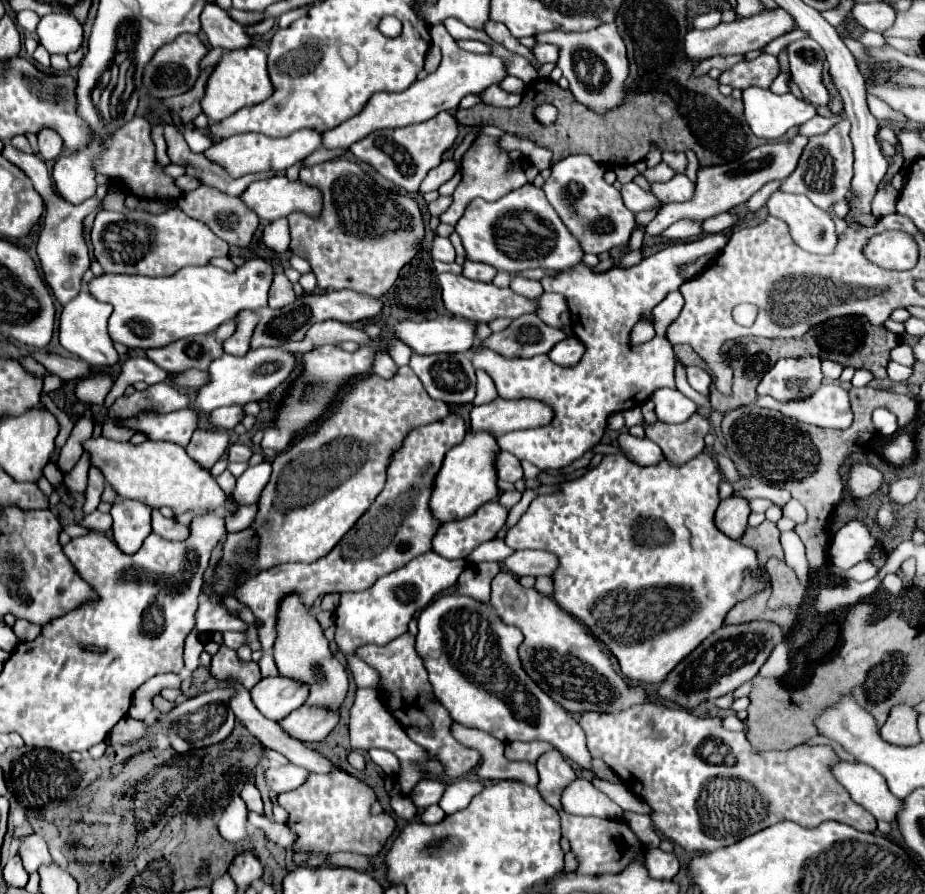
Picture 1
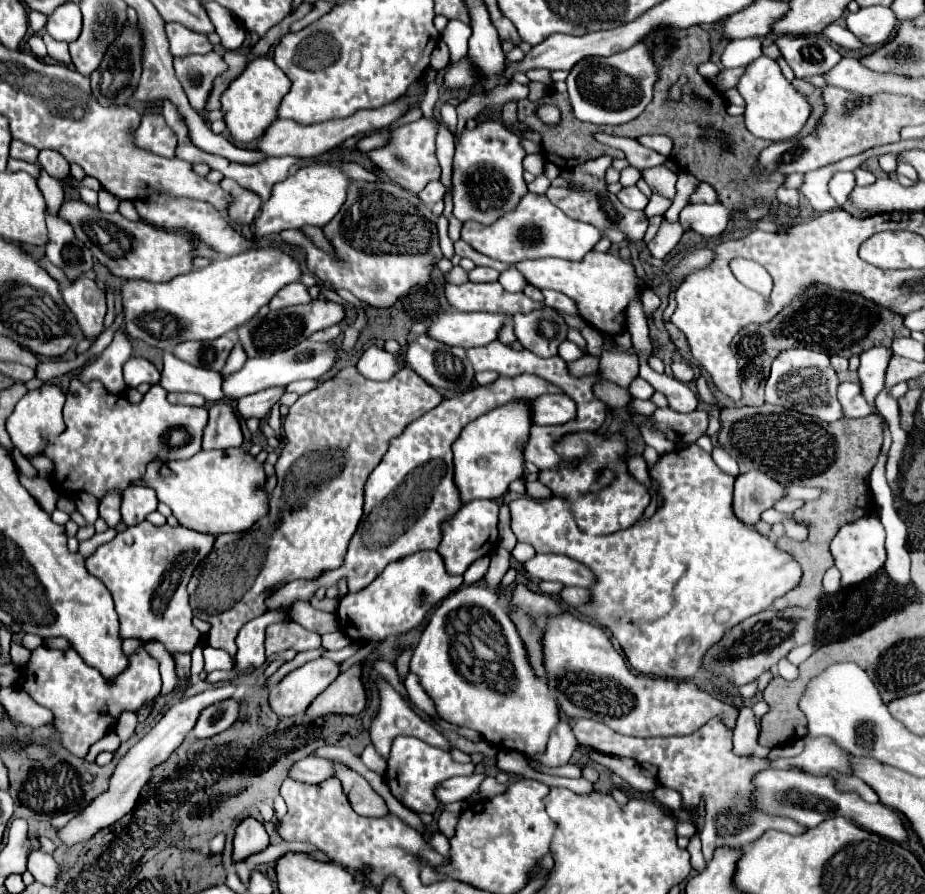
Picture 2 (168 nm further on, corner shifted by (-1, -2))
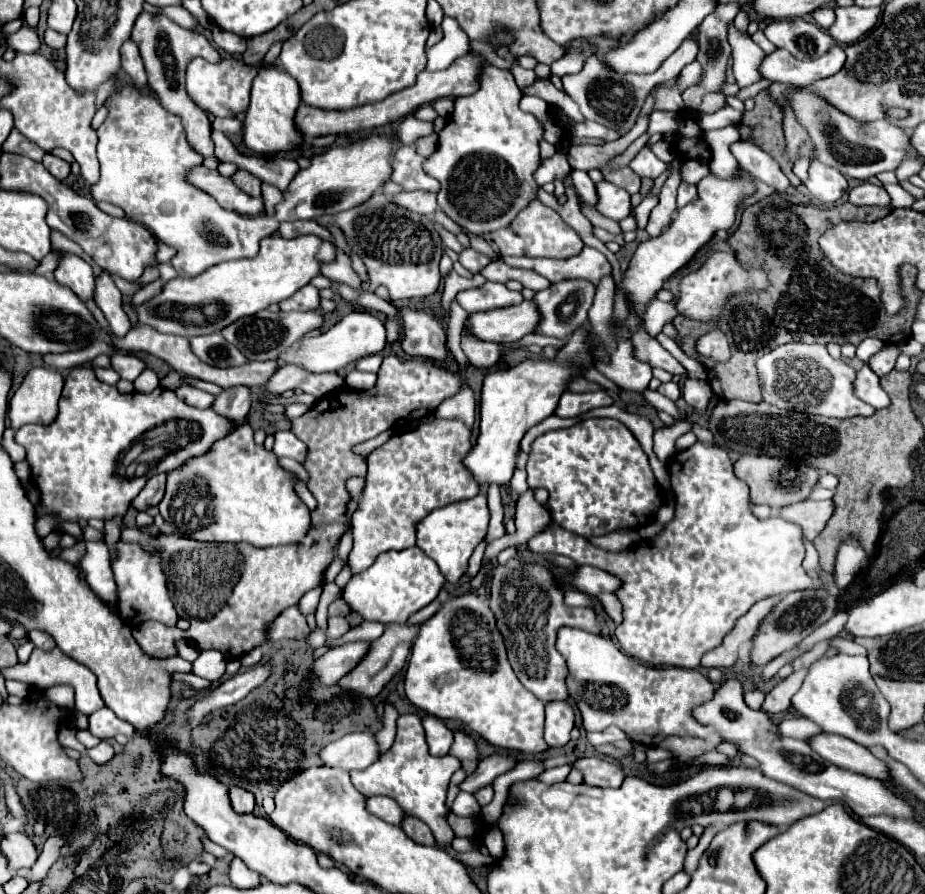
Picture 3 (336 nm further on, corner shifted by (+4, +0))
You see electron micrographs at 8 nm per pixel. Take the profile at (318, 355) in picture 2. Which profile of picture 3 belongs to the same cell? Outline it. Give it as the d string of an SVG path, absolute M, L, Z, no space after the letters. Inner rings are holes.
M350 312L338 324L334 324L328 332L320 334L318 338L300 340L298 348L288 350L286 354L280 356L278 366L282 368L284 364L294 362L294 364L304 366L310 372L340 372L364 356L380 354L384 346L386 346L386 328L382 320L374 316L372 312Z

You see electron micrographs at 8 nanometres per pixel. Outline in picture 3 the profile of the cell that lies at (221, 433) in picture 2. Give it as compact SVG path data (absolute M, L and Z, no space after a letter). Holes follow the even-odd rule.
M234 386L222 390L220 396L216 396L214 410L234 422L242 422L252 406L252 392L248 386Z

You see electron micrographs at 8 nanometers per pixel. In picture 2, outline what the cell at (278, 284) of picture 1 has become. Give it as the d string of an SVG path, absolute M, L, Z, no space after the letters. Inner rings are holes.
M291 282L285 288L281 288L273 300L269 302L271 310L279 310L283 306L293 306L293 304L305 304L311 302L311 296L307 292L307 288L301 282Z

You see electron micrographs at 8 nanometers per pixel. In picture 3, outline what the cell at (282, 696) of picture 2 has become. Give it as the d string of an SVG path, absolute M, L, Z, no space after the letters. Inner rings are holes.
M348 642L328 650L324 656L318 658L314 664L314 672L318 672L318 680L324 684L336 684L356 668L356 664L368 654L370 642Z

